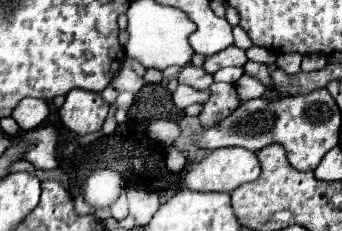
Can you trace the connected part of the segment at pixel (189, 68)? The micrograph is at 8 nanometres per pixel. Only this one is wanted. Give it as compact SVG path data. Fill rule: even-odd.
M187 64L179 76L177 76L179 84L187 84L195 90L207 90L213 84L213 76L209 72L203 72L203 68L195 68L193 64Z

